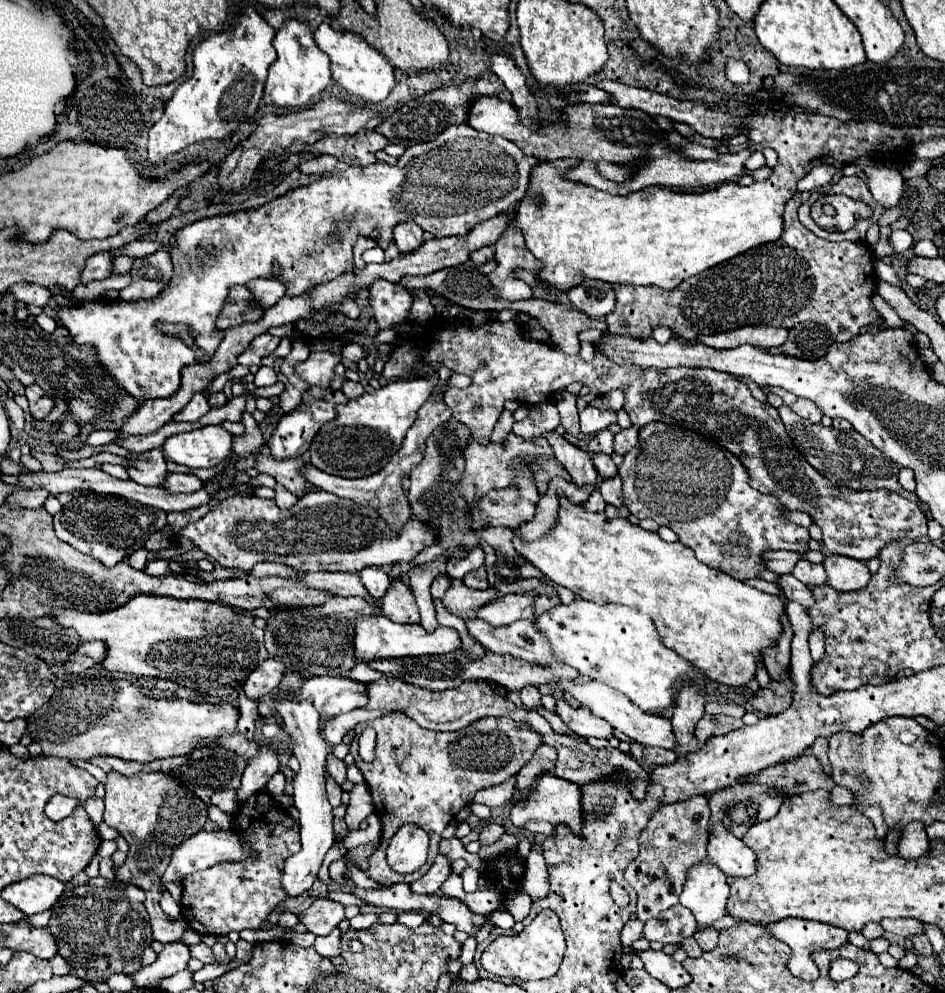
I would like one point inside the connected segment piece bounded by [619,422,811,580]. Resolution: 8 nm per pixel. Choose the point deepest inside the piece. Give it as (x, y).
(675, 476)

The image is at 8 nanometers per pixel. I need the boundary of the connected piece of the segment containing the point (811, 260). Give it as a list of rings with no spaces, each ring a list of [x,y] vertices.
[[[797,192],[787,204],[783,214],[783,234],[779,240],[761,244],[749,252],[743,252],[727,262],[721,262],[697,276],[683,280],[673,290],[663,290],[659,286],[625,286],[613,284],[613,292],[617,296],[615,310],[605,316],[611,334],[635,336],[635,338],[651,338],[653,330],[659,326],[667,326],[675,336],[683,340],[695,340],[699,334],[715,334],[727,332],[741,326],[751,324],[767,324],[767,326],[783,326],[793,328],[799,322],[811,320],[829,328],[835,342],[847,342],[859,332],[863,332],[869,324],[877,322],[879,314],[871,306],[871,296],[877,288],[877,272],[873,266],[873,250],[867,244],[855,244],[851,240],[845,242],[829,242],[821,240],[813,232],[809,232],[797,220],[797,208],[805,202],[809,192]]]

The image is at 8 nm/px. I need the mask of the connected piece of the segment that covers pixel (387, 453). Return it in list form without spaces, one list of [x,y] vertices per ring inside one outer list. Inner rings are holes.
[[[435,376],[431,380],[395,380],[371,394],[363,394],[355,400],[349,400],[347,404],[337,406],[337,418],[321,426],[313,438],[309,462],[327,474],[343,478],[361,478],[379,472],[399,450],[403,436],[417,420],[417,410],[431,398],[435,380]]]

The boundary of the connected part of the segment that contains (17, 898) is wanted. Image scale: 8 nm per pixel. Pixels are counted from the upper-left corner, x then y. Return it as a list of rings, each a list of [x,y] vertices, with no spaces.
[[[31,876],[3,888],[1,898],[19,908],[25,916],[31,916],[49,910],[63,894],[63,888],[63,882],[51,876]]]

